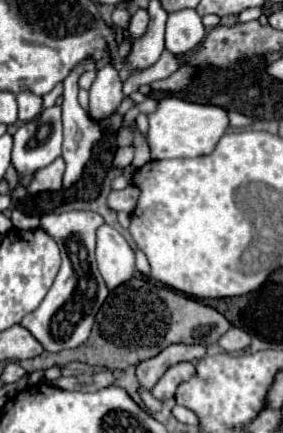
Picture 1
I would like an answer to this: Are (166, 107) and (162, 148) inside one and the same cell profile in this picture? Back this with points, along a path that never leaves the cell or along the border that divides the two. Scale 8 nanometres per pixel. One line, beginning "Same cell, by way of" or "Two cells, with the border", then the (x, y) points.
Same cell, by way of (167, 137)

